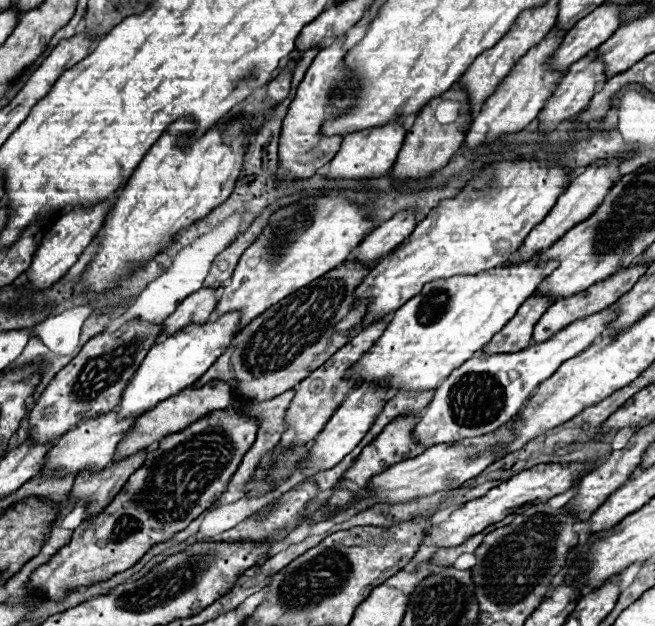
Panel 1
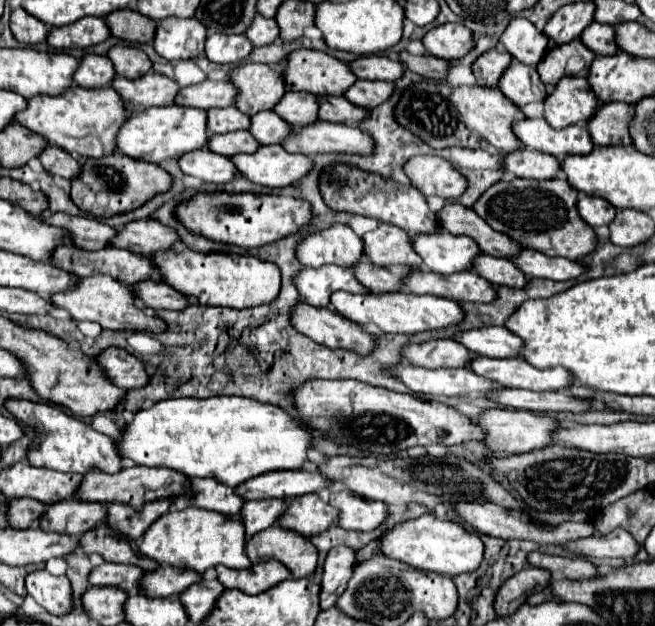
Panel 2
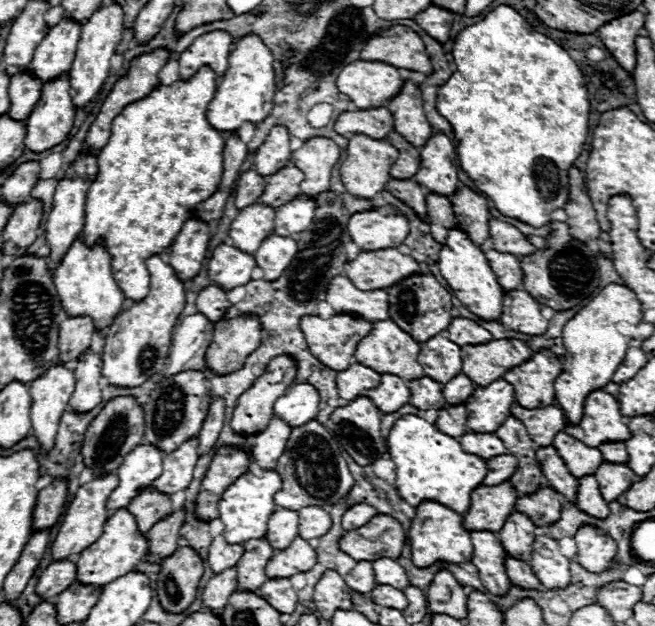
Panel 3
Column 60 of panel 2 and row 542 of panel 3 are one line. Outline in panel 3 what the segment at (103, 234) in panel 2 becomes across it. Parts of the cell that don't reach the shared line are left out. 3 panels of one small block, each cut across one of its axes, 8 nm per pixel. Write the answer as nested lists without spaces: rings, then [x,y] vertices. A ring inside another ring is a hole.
[[[216,536],[212,546],[210,546],[210,552],[208,552],[208,564],[210,568],[218,574],[226,568],[232,568],[238,564],[238,560],[242,558],[244,554],[244,548],[240,544],[226,544],[224,536]]]

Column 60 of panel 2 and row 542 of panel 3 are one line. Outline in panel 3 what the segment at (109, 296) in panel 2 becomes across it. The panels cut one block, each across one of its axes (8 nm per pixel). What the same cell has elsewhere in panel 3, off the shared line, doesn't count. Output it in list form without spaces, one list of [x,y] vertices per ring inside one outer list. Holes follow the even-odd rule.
[[[298,536],[298,540],[290,544],[290,548],[284,548],[282,552],[274,554],[274,560],[266,564],[266,576],[268,578],[290,578],[292,574],[308,572],[318,562],[316,558],[318,558],[316,550]]]

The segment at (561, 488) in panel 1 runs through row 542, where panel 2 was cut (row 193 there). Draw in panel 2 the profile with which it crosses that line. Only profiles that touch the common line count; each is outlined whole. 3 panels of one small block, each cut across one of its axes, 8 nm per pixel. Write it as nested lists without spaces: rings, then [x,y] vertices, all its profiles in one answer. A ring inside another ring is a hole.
[[[414,156],[410,162],[406,162],[404,172],[410,178],[412,186],[416,186],[426,196],[434,194],[452,200],[466,190],[466,178],[440,156]]]

